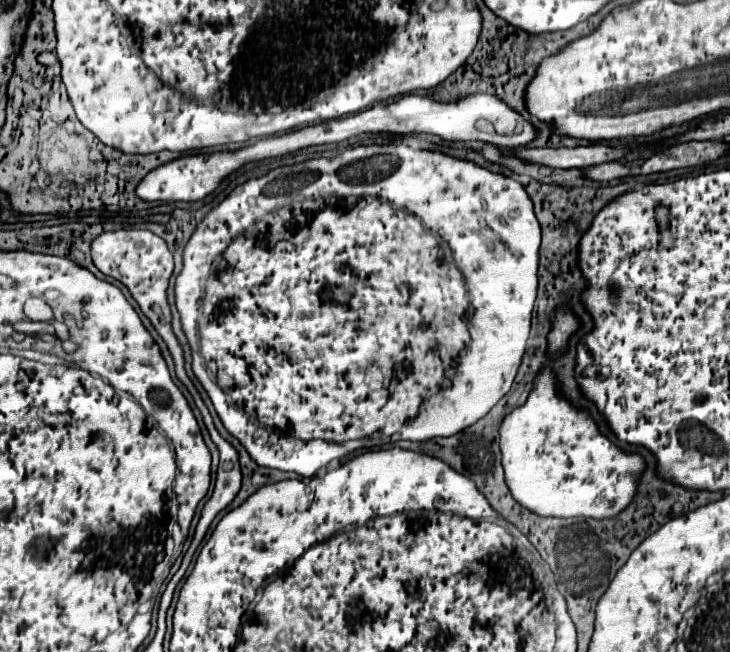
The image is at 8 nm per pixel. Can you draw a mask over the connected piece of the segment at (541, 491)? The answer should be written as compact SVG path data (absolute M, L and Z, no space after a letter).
M540 372L540 380L536 380L536 390L526 400L524 406L516 408L500 426L500 450L502 464L506 474L506 484L512 496L528 510L540 516L584 516L584 518L608 518L616 516L624 510L634 492L636 478L640 476L644 462L636 454L626 454L610 444L606 438L598 434L594 420L586 412L576 412L570 404L556 396L556 386L552 384L552 376L548 372Z

